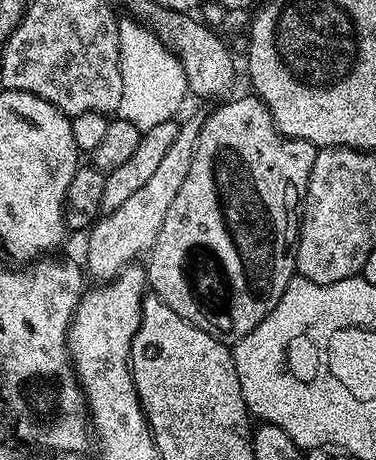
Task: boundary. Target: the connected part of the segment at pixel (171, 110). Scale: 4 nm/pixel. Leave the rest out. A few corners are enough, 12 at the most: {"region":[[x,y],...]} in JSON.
{"region":[[120,19],[118,115],[143,133],[179,116],[188,72],[151,26]]}

